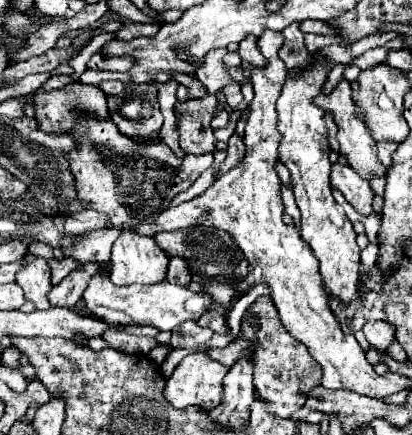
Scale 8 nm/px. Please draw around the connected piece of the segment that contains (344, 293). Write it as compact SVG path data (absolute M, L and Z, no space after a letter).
M315 61L309 71L299 73L295 79L287 79L281 97L277 99L277 129L281 133L281 163L291 173L291 185L297 207L301 211L301 237L313 249L321 263L323 283L329 295L349 305L357 299L359 281L359 245L355 243L355 231L345 211L335 203L329 183L329 141L325 127L325 109L317 107L313 99L323 91L329 69Z

